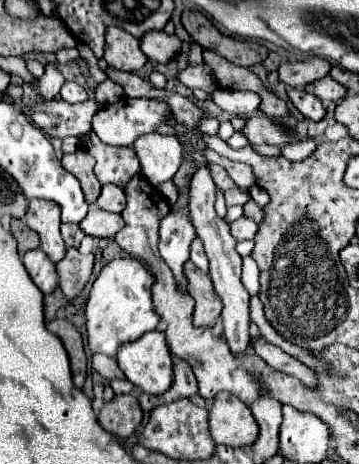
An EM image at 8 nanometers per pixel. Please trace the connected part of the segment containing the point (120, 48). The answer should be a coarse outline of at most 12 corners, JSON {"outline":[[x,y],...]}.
{"outline":[[107,29],[109,67],[139,71],[147,57],[131,33]]}

